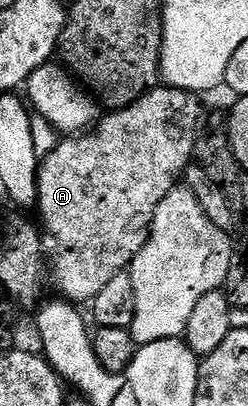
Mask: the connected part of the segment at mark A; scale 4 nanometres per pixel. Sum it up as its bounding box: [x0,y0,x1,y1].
[37,84,203,304]

